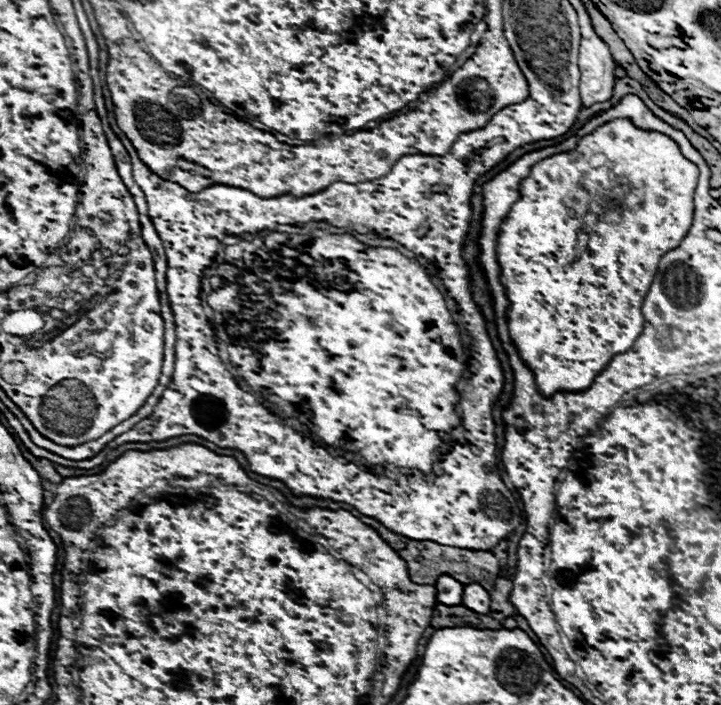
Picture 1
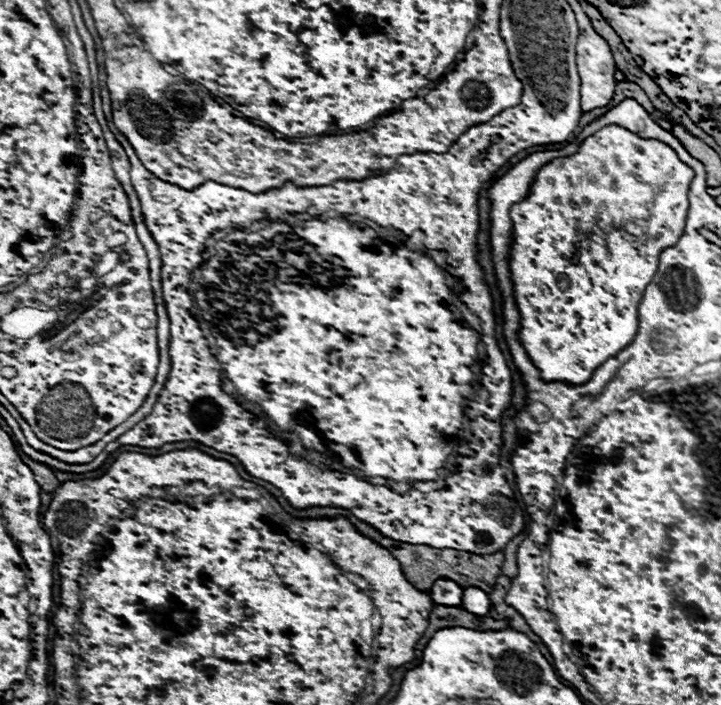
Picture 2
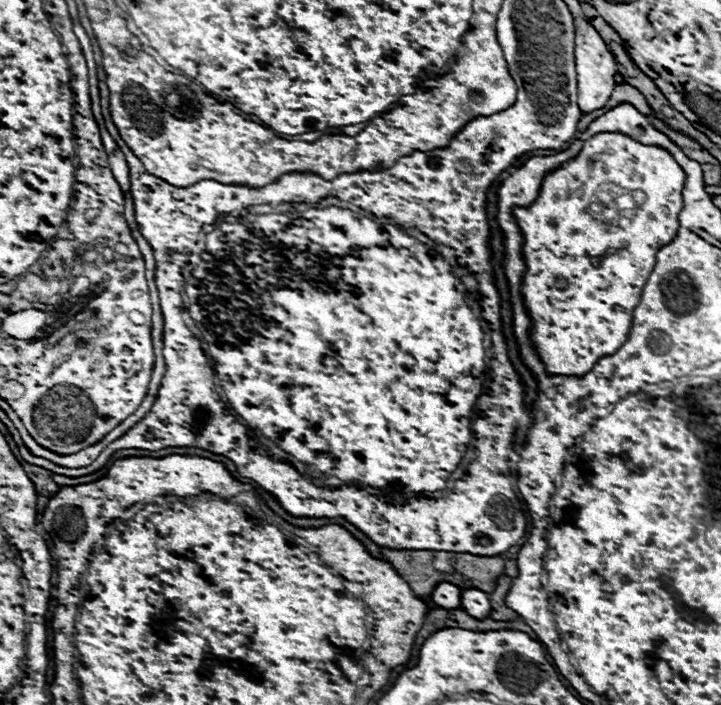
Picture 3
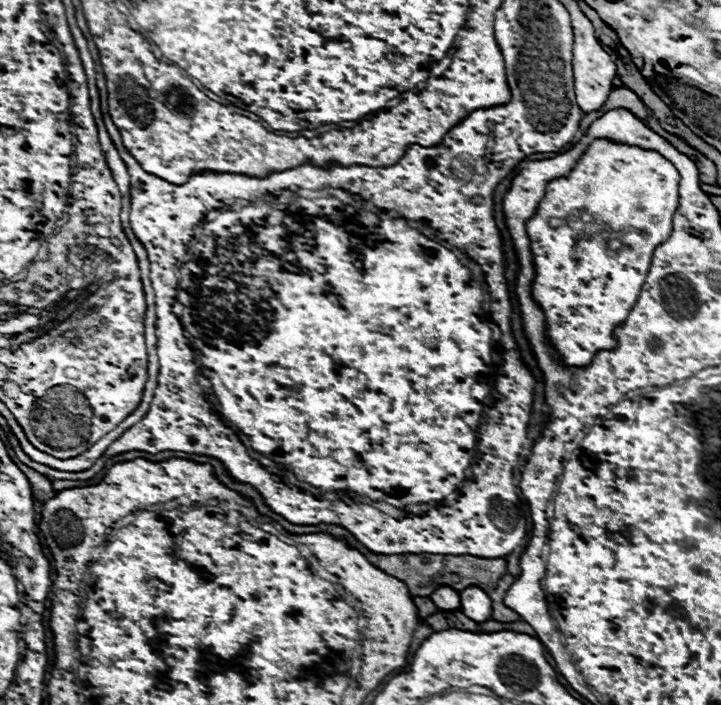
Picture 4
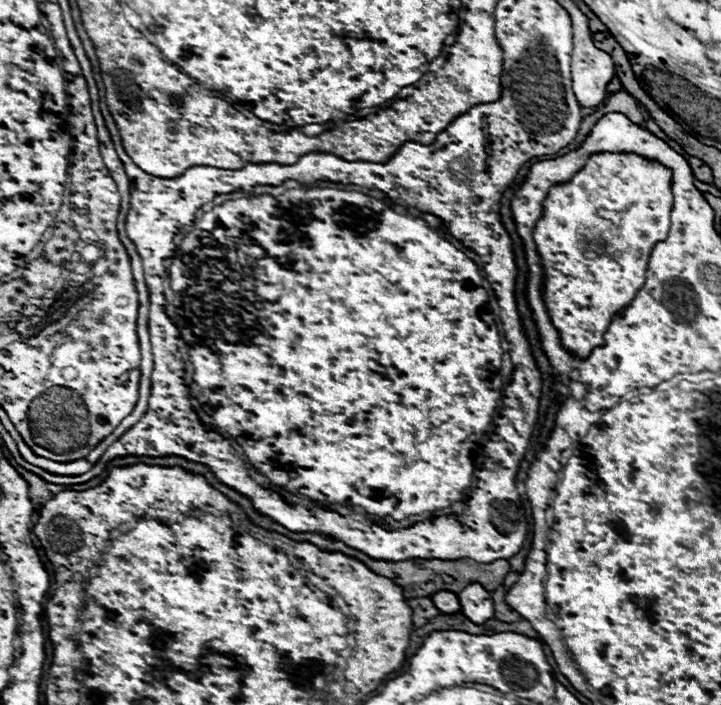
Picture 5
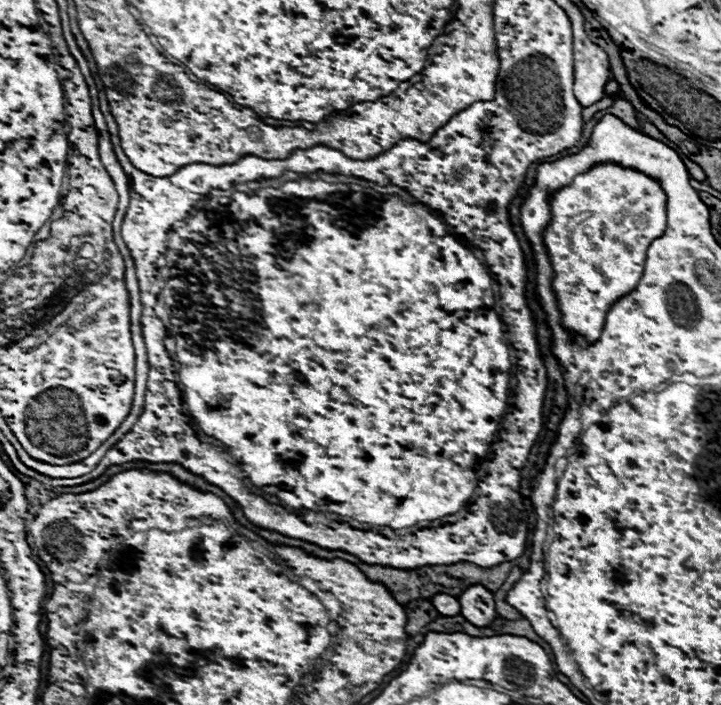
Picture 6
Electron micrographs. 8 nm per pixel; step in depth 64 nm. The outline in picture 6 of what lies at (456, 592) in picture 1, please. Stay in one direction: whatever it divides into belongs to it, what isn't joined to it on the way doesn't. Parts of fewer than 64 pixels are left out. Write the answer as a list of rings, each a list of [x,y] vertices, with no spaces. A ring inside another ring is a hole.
[[[434,596],[432,606],[440,616],[456,616],[460,614],[460,602],[454,596]]]

